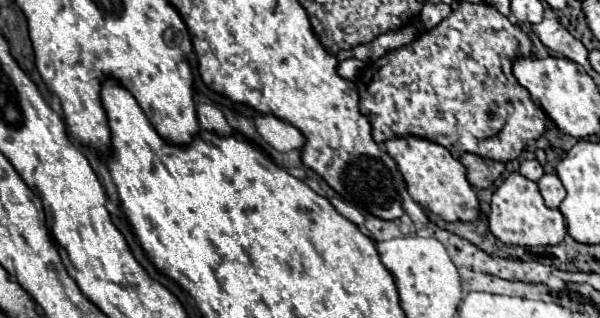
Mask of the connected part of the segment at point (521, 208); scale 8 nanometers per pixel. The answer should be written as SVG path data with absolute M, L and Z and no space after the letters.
M510 173L490 201L490 231L506 245L556 245L564 239L566 221L556 209L548 209L538 185L520 173Z

